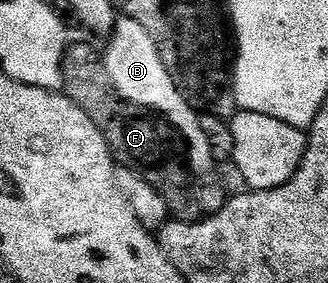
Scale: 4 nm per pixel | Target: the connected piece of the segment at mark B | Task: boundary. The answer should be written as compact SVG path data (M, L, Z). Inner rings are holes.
M126 18L116 19L115 28L109 33L107 42L105 67L116 92L130 104L144 105L152 113L170 120L171 127L179 133L189 149L189 164L192 169L195 167L199 172L207 172L211 167L215 168L217 163L210 150L209 140L201 130L200 113L183 97L183 92L173 82L169 70L165 70L165 62L161 62L161 54L153 38L145 34L145 26Z

